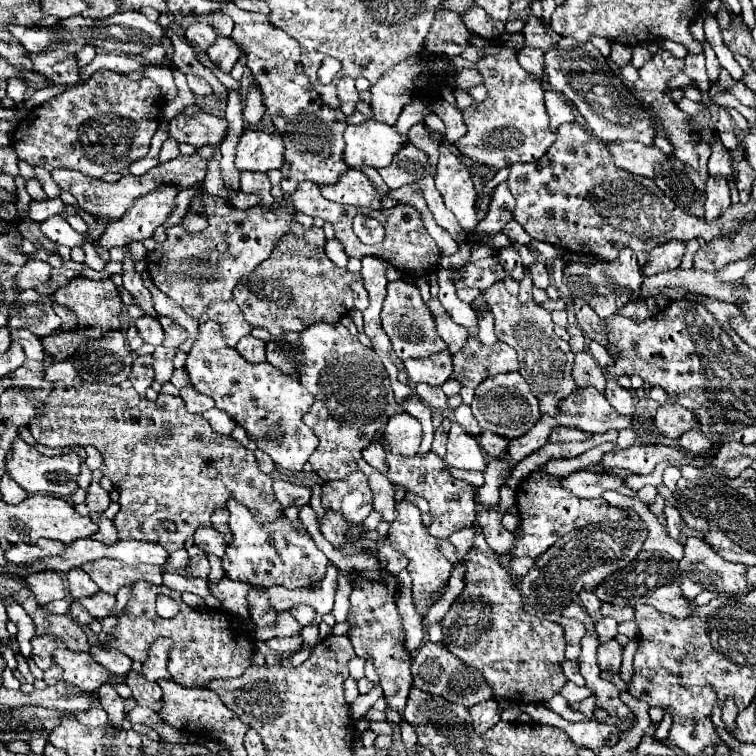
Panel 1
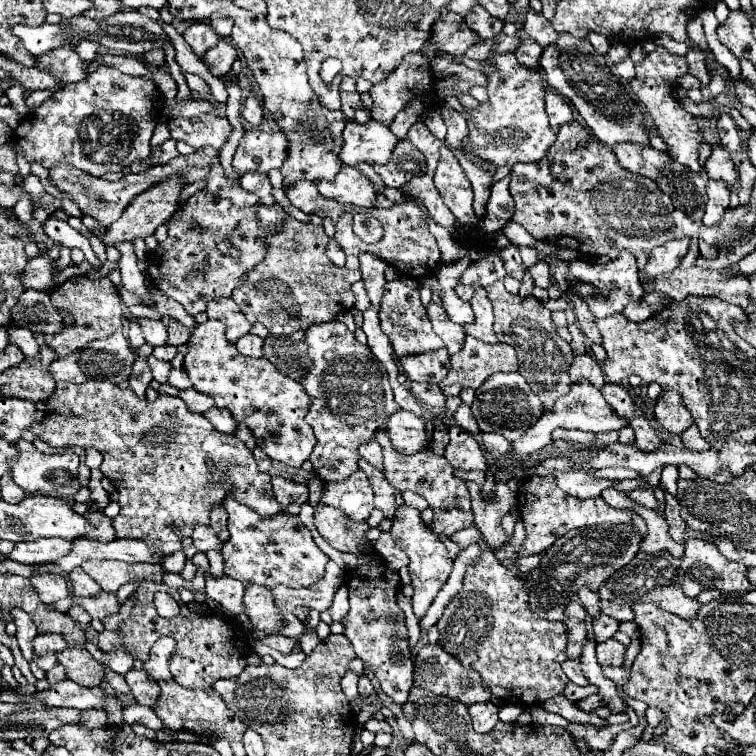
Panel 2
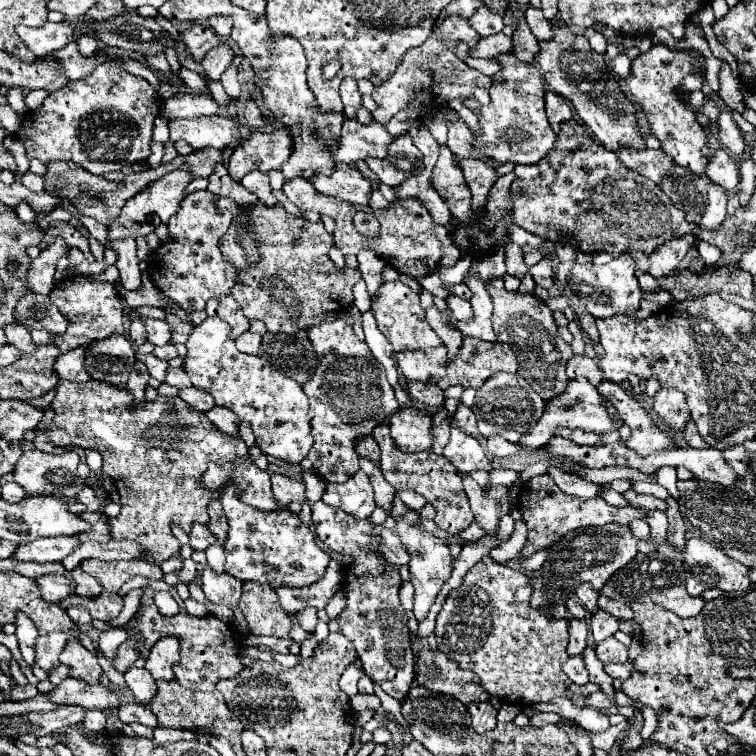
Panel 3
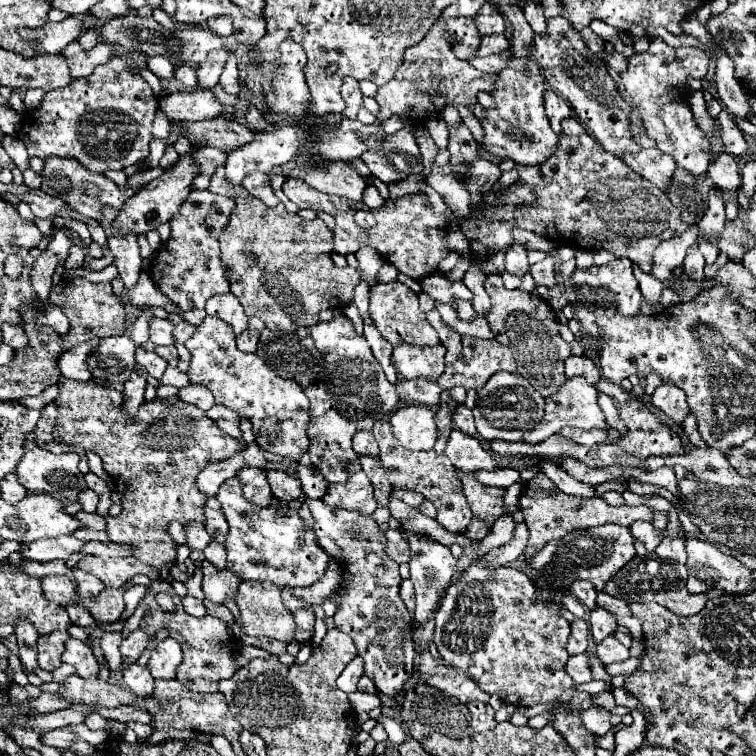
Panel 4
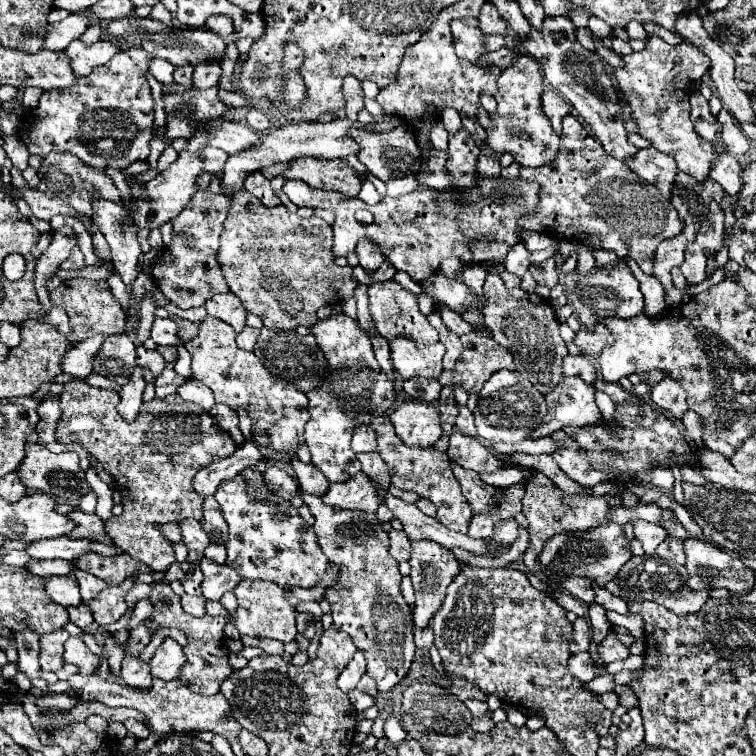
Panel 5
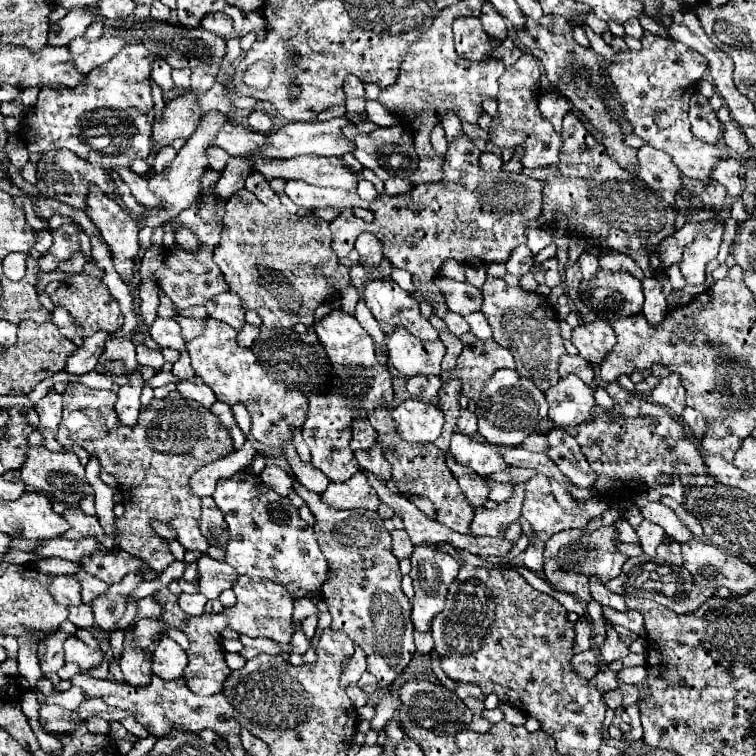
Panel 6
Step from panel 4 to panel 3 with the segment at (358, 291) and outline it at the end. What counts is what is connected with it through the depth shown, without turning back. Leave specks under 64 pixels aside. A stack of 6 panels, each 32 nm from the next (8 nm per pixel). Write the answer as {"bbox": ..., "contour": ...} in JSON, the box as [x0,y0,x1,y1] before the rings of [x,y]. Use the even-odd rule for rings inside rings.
{"bbox":[354,280,370,312],"contour":[[[364,280],[356,282],[354,284],[354,306],[360,310],[360,312],[366,312],[370,308],[370,296],[366,292],[366,284]]]}

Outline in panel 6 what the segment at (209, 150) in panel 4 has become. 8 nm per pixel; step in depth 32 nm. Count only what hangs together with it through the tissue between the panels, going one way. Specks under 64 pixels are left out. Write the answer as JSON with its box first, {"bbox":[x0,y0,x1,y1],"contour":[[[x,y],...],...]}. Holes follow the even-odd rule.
{"bbox":[208,146,228,170],"contour":[[[210,146],[208,148],[208,170],[224,170],[226,162],[228,162],[228,152],[224,152],[222,148],[216,148],[216,146]]]}

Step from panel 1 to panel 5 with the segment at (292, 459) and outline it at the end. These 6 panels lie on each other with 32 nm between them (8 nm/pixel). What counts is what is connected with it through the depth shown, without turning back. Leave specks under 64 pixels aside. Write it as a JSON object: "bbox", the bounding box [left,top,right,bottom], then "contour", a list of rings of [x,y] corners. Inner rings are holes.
{"bbox":[184,316,308,456],"contour":[[[212,316],[204,318],[198,336],[188,340],[184,346],[192,354],[190,378],[206,384],[214,392],[216,402],[226,404],[232,410],[246,410],[252,418],[256,444],[288,456],[298,454],[298,446],[304,444],[304,424],[308,422],[308,398],[304,392],[300,392],[294,384],[272,376],[254,352],[240,350],[236,346],[236,332]]]}

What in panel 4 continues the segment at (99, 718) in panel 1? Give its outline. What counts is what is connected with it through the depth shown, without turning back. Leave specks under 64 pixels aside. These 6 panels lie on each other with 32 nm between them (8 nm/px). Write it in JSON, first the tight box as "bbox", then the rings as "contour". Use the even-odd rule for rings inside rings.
{"bbox":[84,712,108,730],"contour":[[[92,712],[92,714],[86,716],[84,724],[86,724],[90,730],[104,730],[108,722],[106,722],[106,718],[102,718],[98,712]]]}

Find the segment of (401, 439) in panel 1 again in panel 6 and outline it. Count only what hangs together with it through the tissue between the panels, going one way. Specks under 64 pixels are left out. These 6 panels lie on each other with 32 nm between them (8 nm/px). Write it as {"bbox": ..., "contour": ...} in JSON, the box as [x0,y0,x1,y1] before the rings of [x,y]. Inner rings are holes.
{"bbox":[392,398,444,444],"contour":[[[408,398],[392,410],[396,430],[410,444],[428,444],[442,434],[444,414],[436,402],[422,402]]]}

